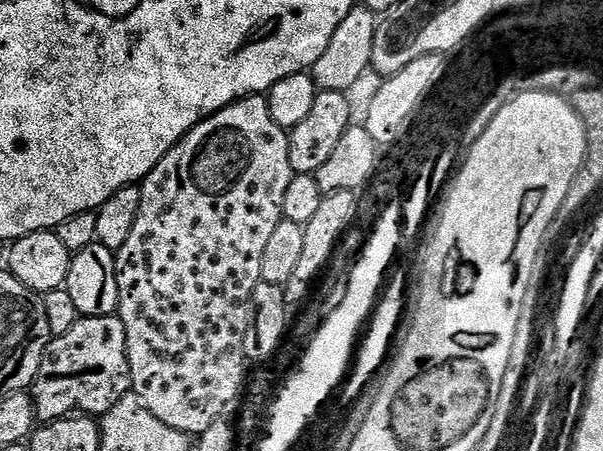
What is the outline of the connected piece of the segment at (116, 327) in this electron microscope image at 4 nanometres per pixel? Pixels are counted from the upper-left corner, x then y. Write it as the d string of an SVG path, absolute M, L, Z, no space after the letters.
M118 315L84 316L75 323L73 330L54 337L51 345L47 347L47 355L43 357L33 385L35 415L43 422L61 420L64 416L75 413L101 418L109 410L113 410L113 406L117 406L117 402L121 402L121 398L125 398L131 391L125 326L120 322Z

